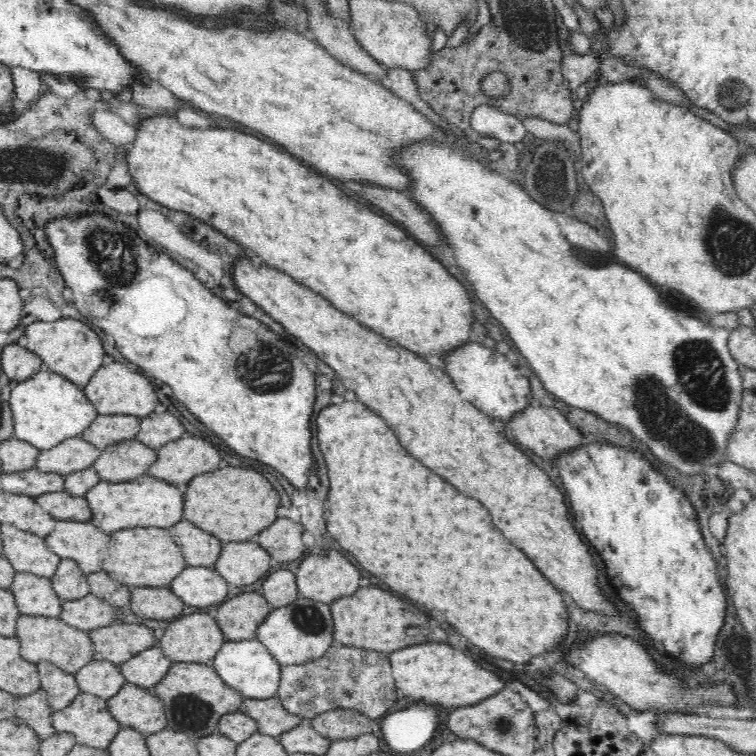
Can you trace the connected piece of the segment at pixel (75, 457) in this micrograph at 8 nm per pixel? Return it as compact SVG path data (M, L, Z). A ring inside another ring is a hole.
M80 436L71 437L55 448L41 451L36 458L34 468L40 472L66 475L90 468L99 454L98 448L86 443Z

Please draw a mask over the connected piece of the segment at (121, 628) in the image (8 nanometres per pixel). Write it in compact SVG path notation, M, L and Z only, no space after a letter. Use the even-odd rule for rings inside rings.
M115 621L112 625L91 629L87 634L94 643L94 660L122 664L143 649L156 646L152 632L142 623Z

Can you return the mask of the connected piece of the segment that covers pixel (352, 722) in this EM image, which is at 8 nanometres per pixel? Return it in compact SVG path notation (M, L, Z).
M337 708L330 713L316 715L309 723L319 735L336 742L367 735L371 732L370 722L372 719L365 714Z

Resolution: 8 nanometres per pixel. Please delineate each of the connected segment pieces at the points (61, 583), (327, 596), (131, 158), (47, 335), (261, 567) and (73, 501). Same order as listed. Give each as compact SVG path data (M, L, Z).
M61 559L54 576L50 576L50 586L62 601L88 596L93 588L87 575L74 560Z
M338 550L306 553L295 574L295 590L305 599L327 605L339 597L350 596L360 588L360 572L340 553L340 564L330 564L338 558Z
M169 114L142 117L136 127L137 137L126 155L126 166L131 182L151 201L190 212L190 216L222 228L244 250L294 276L294 280L330 300L334 308L422 358L425 354L446 358L468 343L474 316L466 288L400 228L348 198L332 182L310 172L308 166L300 166L294 155L286 152L284 156L272 144L238 130L186 128Z
M62 317L54 322L35 321L26 327L26 350L34 352L42 359L46 370L64 376L71 383L82 388L91 380L94 372L102 366L102 358L106 355L102 341L85 322Z
M255 540L222 542L221 547L212 568L234 586L254 584L270 570L274 562L268 551Z
M66 491L42 493L35 502L48 512L56 522L76 521L91 523L91 508L83 496L74 497Z

